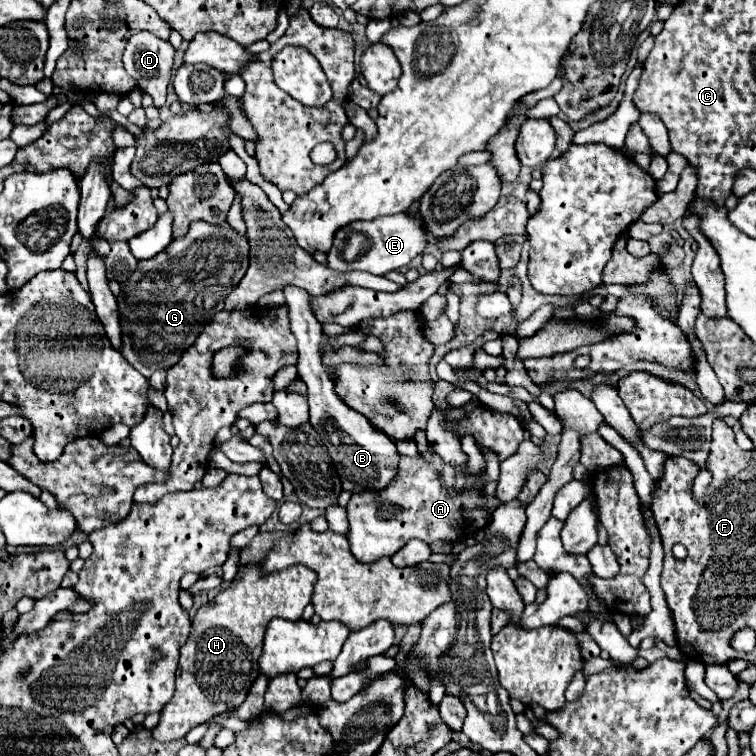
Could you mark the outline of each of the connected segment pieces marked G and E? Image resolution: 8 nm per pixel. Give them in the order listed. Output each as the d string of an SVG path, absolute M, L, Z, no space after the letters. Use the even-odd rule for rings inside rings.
M193 222L183 238L175 238L157 256L141 260L139 268L131 274L131 278L123 282L123 290L117 296L121 326L123 326L121 330L123 330L125 358L131 360L129 354L131 348L135 350L189 348L195 342L201 324L211 320L215 312L223 310L227 294L233 292L235 284L239 284L239 280L245 276L247 266L249 266L247 238L235 234L229 224L215 226L207 222ZM189 234L199 234L199 236L189 238ZM191 262L193 266L203 266L203 268L187 268L187 264ZM173 264L177 264L177 268L173 268Z
M397 214L381 216L379 220L355 220L355 224L347 224L339 228L339 232L335 232L331 252L327 252L327 268L335 272L363 270L369 274L387 274L391 270L407 266L417 254L423 252L423 248L425 228L419 216Z

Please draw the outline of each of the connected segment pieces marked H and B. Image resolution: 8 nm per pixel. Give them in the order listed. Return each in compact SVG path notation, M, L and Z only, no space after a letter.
M245 564L239 568L235 580L231 586L223 592L219 592L213 602L207 604L207 608L197 610L193 622L191 622L191 632L187 638L187 644L181 648L181 660L179 660L179 670L177 670L177 684L175 684L175 694L171 702L161 710L159 724L153 728L153 738L159 742L169 742L169 740L179 740L183 738L191 728L209 722L217 714L225 714L233 708L237 708L245 696L253 680L259 676L259 666L257 658L261 656L261 646L263 646L263 634L271 618L281 616L285 620L299 620L303 614L303 608L311 602L313 586L317 580L317 572L305 566L291 566L279 572L269 572L265 574L261 564Z
M295 286L283 288L283 294L285 294L285 306L289 308L291 332L297 338L297 350L299 350L297 370L309 388L307 400L309 400L309 412L311 412L311 426L317 430L323 444L327 446L327 452L333 458L335 470L339 472L339 478L343 482L343 490L351 490L357 494L363 490L387 488L399 464L395 442L383 432L379 432L363 414L355 412L353 408L347 408L347 404L343 404L339 396L335 396L335 384L325 372L325 366L321 362L323 332L321 332L319 320L315 320L315 314L311 312L309 294Z

